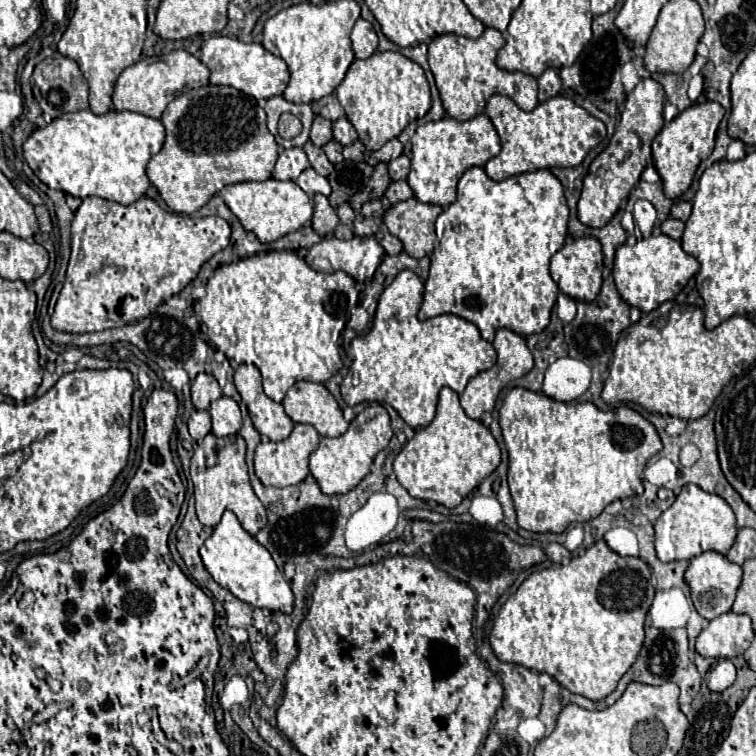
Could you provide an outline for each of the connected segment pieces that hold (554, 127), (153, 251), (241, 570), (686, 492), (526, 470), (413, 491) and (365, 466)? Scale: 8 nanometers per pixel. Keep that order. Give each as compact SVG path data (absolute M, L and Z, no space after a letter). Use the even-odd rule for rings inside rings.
M496 94L486 104L486 116L492 120L502 144L500 154L490 158L484 166L486 174L496 182L540 168L578 166L588 150L606 136L606 126L598 118L564 96L554 96L538 104L532 112L524 112L512 98Z
M142 196L130 206L110 202L104 198L84 198L72 220L72 254L62 292L52 314L52 326L60 332L84 334L106 328L126 326L152 314L158 304L170 296L180 294L184 286L196 280L198 270L216 252L230 242L230 224L220 216L190 218L184 214L162 210L152 198Z
M230 510L224 512L220 524L214 528L212 536L200 548L200 556L214 582L232 592L238 600L262 610L292 614L294 594L290 590L290 584L284 580L270 552L240 526L238 518Z
M686 484L676 496L674 504L656 520L656 552L662 562L690 560L706 550L726 554L736 540L736 524L730 506L718 496L708 494L694 484Z
M512 388L504 400L502 400L502 408L500 408L500 428L502 428L502 436L508 448L508 456L510 456L510 466L508 466L508 484L510 484L510 494L516 506L516 514L518 514L518 526L530 532L564 532L568 524L572 522L590 522L592 518L596 518L610 502L614 500L622 500L628 496L638 496L642 494L642 472L646 462L662 450L662 442L658 438L656 428L642 418L636 410L628 408L628 406L618 406L614 410L598 410L592 402L558 402L552 400L548 396L544 396L542 392L530 392L524 388Z
M442 388L434 420L416 432L416 436L394 458L394 472L398 482L408 490L412 498L434 500L442 506L454 508L464 496L478 488L478 484L490 476L500 464L500 448L490 430L464 414L458 394L450 388Z
M376 402L366 406L350 422L350 428L346 434L336 436L336 438L320 438L320 446L310 456L310 472L316 478L320 490L330 496L350 492L370 472L374 456L388 446L390 438L392 438L390 416L388 416L386 408Z

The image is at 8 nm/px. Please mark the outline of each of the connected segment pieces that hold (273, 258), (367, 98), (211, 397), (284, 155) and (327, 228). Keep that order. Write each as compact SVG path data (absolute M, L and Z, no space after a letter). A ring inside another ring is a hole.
M274 250L274 252L268 252L264 256L250 256L250 258L242 258L238 262L232 262L232 264L226 264L226 266L220 266L212 278L208 278L208 284L206 284L206 296L200 300L200 318L202 318L202 324L206 326L206 334L210 338L210 342L214 344L214 348L218 348L220 352L226 354L228 360L236 360L236 362L252 362L254 366L258 366L258 370L262 372L262 380L268 384L272 382L272 390L264 390L268 398L272 398L274 402L282 402L286 390L298 382L298 380L310 380L310 382L326 382L328 378L332 378L338 370L340 370L340 340L342 330L350 318L350 310L358 304L358 290L356 290L356 284L354 280L346 274L346 272L334 272L334 274L324 274L324 272L316 272L312 270L296 252L290 252L290 250Z
M376 52L366 60L354 60L346 78L336 88L336 96L346 110L346 118L356 128L358 138L370 152L376 152L388 140L398 138L410 122L424 118L432 106L424 70L398 52Z
M198 374L192 382L192 404L196 410L208 410L208 406L222 396L222 390L214 376Z
M288 148L282 150L278 156L278 162L274 166L272 178L274 180L296 180L302 170L310 166L306 154L302 148Z
M316 194L314 196L314 216L312 216L314 232L320 236L328 236L334 232L336 224L338 224L338 216L336 216L336 210L328 204L328 198Z

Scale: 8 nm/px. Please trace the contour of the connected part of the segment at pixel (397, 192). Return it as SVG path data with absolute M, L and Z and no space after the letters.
M398 180L398 182L392 182L392 184L388 186L388 190L386 190L384 196L386 196L392 204L396 204L396 202L402 202L402 200L412 198L414 194L412 194L412 188L408 186L406 180Z

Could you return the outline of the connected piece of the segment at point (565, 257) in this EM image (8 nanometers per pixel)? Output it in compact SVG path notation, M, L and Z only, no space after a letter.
M572 238L566 242L562 250L552 256L550 262L550 276L558 284L560 292L570 296L578 302L592 302L596 300L600 286L602 286L602 248L596 238Z

